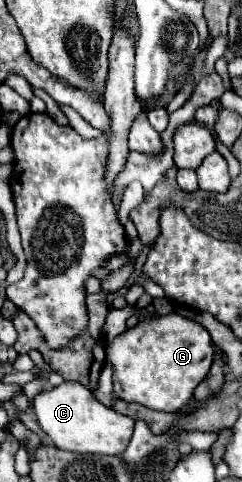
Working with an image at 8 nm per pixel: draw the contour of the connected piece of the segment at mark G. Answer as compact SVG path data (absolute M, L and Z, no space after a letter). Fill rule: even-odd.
M167 313L139 321L133 329L117 335L105 353L113 365L113 389L119 399L175 413L189 403L195 387L209 373L215 349L205 327L179 313Z

